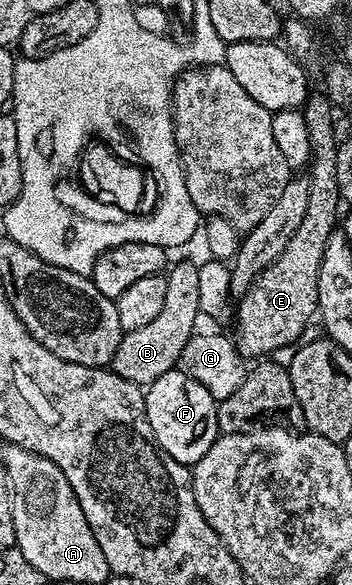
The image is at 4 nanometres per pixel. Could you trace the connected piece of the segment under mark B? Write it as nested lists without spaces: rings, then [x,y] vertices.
[[[180,262],[172,268],[166,274],[166,304],[162,304],[162,312],[158,312],[158,316],[154,316],[154,320],[143,328],[127,331],[110,363],[111,370],[122,376],[122,380],[130,380],[142,388],[158,380],[158,376],[166,376],[166,372],[177,369],[182,348],[186,348],[198,330],[196,318],[201,317],[198,302],[199,265],[196,262]]]

